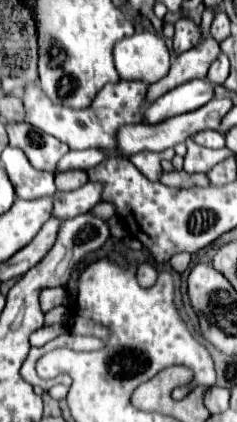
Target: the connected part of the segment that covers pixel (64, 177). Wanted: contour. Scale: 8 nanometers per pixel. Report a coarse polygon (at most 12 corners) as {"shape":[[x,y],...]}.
{"shape":[[84,170],[56,176],[58,190],[76,190],[86,182]]}

